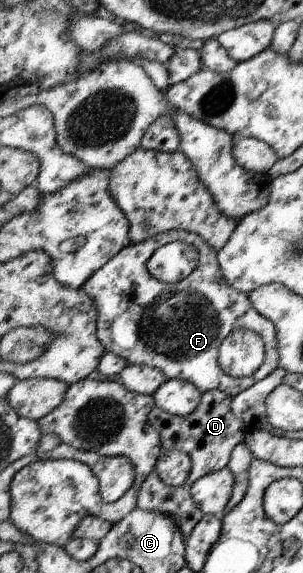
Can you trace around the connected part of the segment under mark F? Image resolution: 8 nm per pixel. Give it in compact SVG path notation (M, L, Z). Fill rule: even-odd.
M172 230L149 238L148 241L135 244L131 243L107 266L99 270L92 280L85 285L84 290L95 302L99 304L101 316L99 317L99 334L101 342L109 351L116 352L126 358L131 365L147 365L160 368L167 375L168 380L183 379L193 382L201 390L222 390L230 397L236 397L245 389L263 381L279 366L279 334L275 323L265 318L256 307L252 305L248 293L229 286L225 272L221 268L220 250L211 246L203 236L197 233L182 230ZM183 241L200 248L201 258L197 270L189 278L178 283L166 283L155 278L148 264L155 254L165 252L172 242ZM238 328L246 328L259 333L264 342L265 358L259 370L251 376L235 378L229 376L220 365L220 352L223 342L229 338L229 334Z

